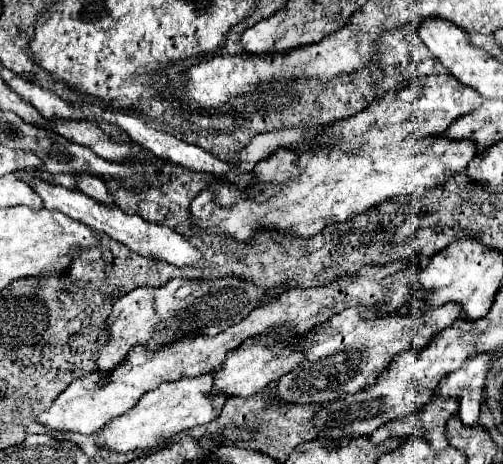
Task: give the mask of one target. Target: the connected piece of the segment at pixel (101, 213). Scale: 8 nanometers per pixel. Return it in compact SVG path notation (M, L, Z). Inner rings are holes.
M27 169L23 171L23 181L25 183L31 183L33 191L39 193L39 197L43 199L43 205L47 209L55 209L55 211L61 211L63 215L79 221L79 223L85 223L87 227L99 231L99 233L107 233L111 239L127 245L131 251L143 255L143 257L157 257L157 259L165 259L167 263L173 263L177 267L185 267L185 265L195 265L195 263L201 263L203 257L199 255L199 251L189 243L185 241L179 233L173 233L169 227L161 227L161 225L155 225L155 223L149 223L149 221L143 221L139 215L127 215L123 213L119 207L109 207L109 205L103 205L95 199L91 199L89 195L85 195L83 191L71 191L67 187L59 187L59 185L53 185L53 183L47 183L43 179L39 179L35 175L37 169Z

